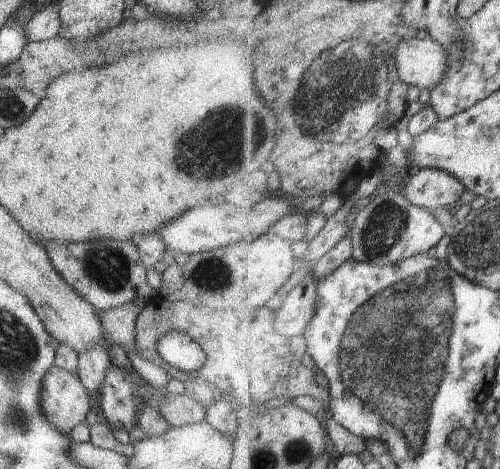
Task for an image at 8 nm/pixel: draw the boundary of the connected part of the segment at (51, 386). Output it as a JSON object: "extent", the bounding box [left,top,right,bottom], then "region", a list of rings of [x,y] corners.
{"extent":[39,365,90,435],"region":[[[52,365],[42,377],[39,392],[41,413],[63,435],[84,421],[90,408],[88,398],[76,374]]]}

